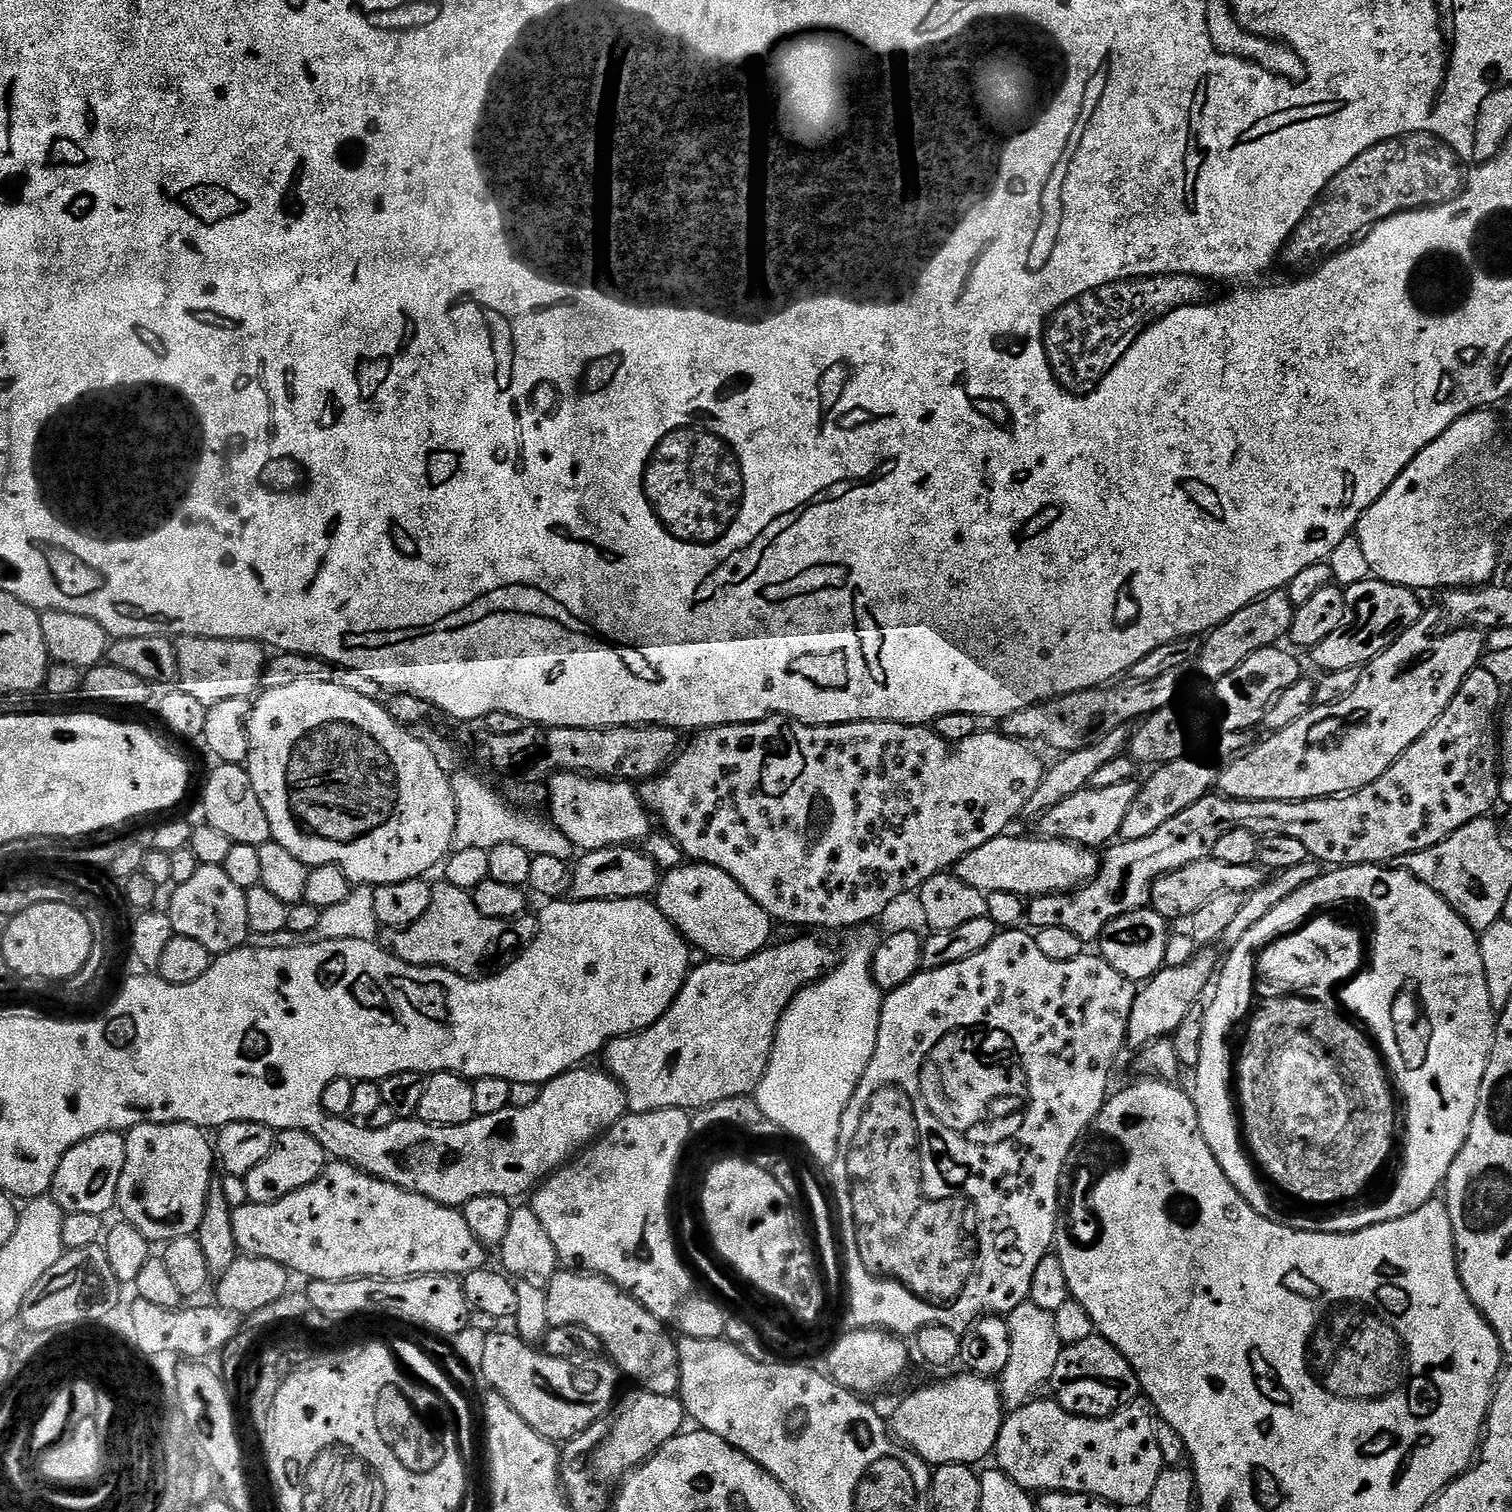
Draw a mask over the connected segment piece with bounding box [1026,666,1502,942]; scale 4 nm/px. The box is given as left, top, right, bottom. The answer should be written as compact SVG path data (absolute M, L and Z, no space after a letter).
M1481 666L1476 667L1464 679L1458 694L1454 694L1450 706L1446 706L1438 722L1434 722L1434 726L1430 726L1430 730L1426 730L1418 742L1411 744L1398 758L1398 762L1394 762L1390 770L1382 774L1382 778L1346 796L1327 796L1321 800L1239 800L1223 794L1206 795L1163 823L1158 830L1154 830L1154 834L1113 843L1105 851L1109 852L1103 853L1096 877L1089 884L1083 884L1074 892L1051 892L1048 896L1029 899L1026 904L1027 923L1032 923L1031 927L1036 930L1058 926L1061 930L1070 930L1070 934L1078 934L1078 938L1085 942L1099 941L1106 926L1114 922L1114 918L1122 918L1122 914L1130 914L1151 905L1152 887L1158 878L1174 870L1182 870L1182 866L1190 866L1190 862L1209 859L1214 846L1218 846L1218 841L1230 834L1230 830L1246 830L1257 838L1270 834L1286 834L1286 838L1298 838L1298 842L1306 846L1309 857L1324 866L1388 866L1403 861L1405 856L1418 850L1430 850L1430 846L1438 846L1438 842L1450 838L1450 834L1474 822L1479 816L1488 816L1491 808L1500 800L1500 692L1502 685L1498 679Z

